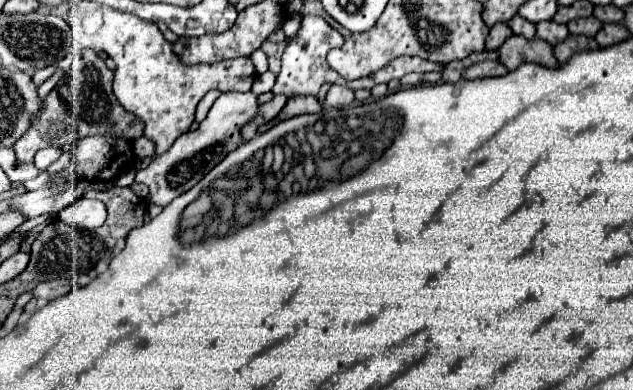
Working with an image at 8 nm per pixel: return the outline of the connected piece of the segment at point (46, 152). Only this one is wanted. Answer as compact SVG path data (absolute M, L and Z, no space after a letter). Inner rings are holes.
M44 148L39 150L35 157L34 157L34 164L39 167L48 167L50 166L55 160L59 160L59 156L61 156L61 148ZM53 160L53 162L50 162Z

